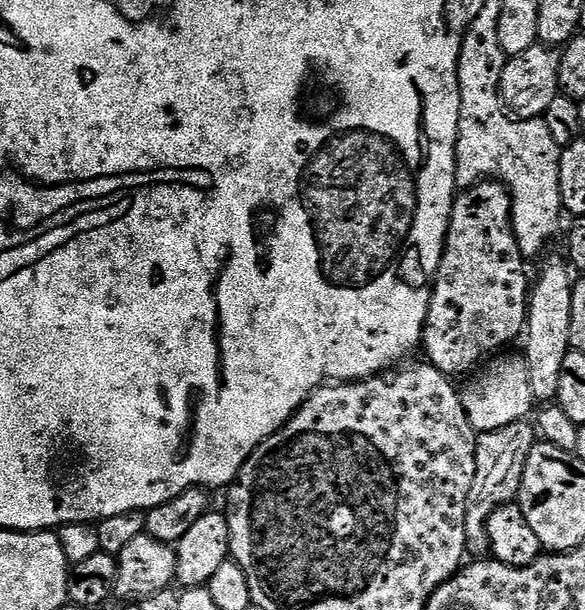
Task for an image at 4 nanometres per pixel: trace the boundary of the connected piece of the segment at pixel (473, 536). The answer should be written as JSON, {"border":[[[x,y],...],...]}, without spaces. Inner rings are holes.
{"border":[[[523,420],[514,422],[510,426],[502,426],[502,430],[481,432],[477,435],[474,486],[470,490],[466,510],[466,542],[468,552],[473,557],[483,557],[489,551],[488,519],[490,514],[494,514],[498,506],[513,503],[519,497],[526,458],[537,440],[538,436],[533,425]]]}

